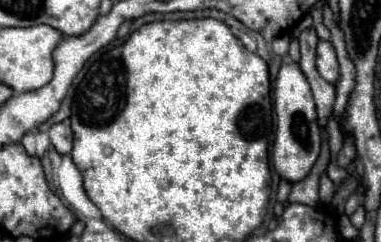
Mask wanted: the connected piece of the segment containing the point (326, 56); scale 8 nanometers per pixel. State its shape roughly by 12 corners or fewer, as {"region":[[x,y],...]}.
{"region":[[330,41],[318,43],[316,69],[338,83],[340,67]]}

